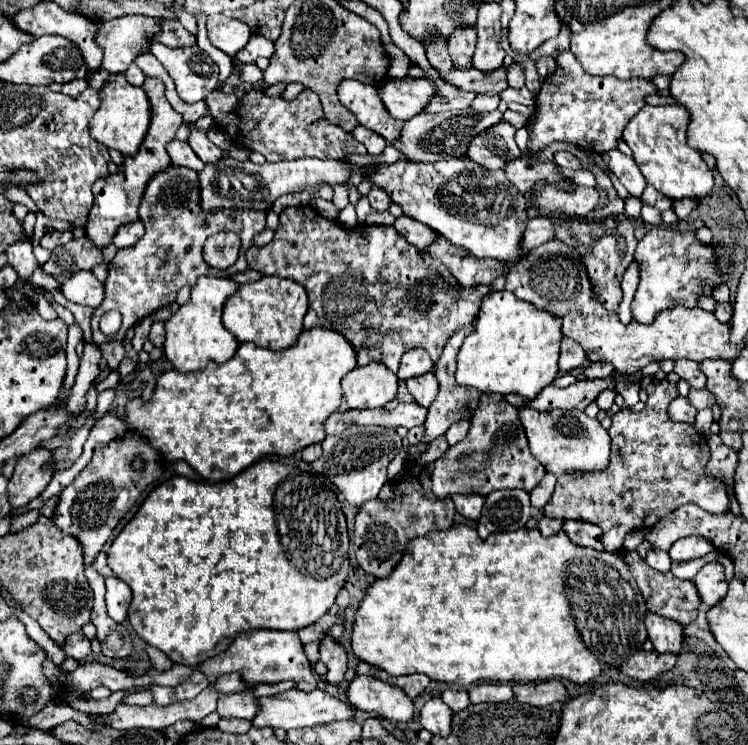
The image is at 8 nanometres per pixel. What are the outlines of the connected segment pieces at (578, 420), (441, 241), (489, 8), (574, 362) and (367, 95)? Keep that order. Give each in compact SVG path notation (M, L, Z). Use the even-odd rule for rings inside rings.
M520 406L518 410L520 422L524 426L530 452L538 462L546 468L546 472L554 476L562 474L588 474L596 470L604 470L610 462L610 436L594 418L588 418L578 410L550 410L538 412L528 406ZM604 460L604 464L600 464Z
M438 236L438 240L428 246L426 252L432 258L440 260L462 286L492 284L498 276L504 274L504 264L496 260L478 260L470 256L464 248L456 248L446 242L444 236Z
M486 2L478 10L478 44L474 52L474 68L476 70L496 70L502 66L504 50L500 46L502 40L502 26L500 26L502 8L496 2Z
M562 338L562 346L560 346L560 360L558 360L558 366L560 366L560 374L572 370L572 368L580 368L586 364L586 352L584 348L574 342L572 338Z
M344 80L338 88L340 102L358 118L360 126L380 134L386 142L396 142L400 130L404 128L402 120L394 120L378 96L378 90L370 84L356 80Z

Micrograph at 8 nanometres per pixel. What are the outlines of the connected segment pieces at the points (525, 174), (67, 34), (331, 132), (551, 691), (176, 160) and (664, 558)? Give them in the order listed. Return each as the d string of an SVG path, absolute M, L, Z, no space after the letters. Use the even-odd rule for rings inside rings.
M520 156L514 162L508 162L506 166L506 176L508 180L522 192L530 192L532 186L536 182L546 182L552 184L556 188L562 188L564 192L572 192L572 182L568 178L564 178L556 166L554 160L546 160L546 162L532 162L530 156Z
M40 2L38 6L34 8L28 8L28 10L20 10L18 14L10 16L14 20L16 26L20 26L20 30L32 34L34 38L38 36L44 36L44 34L56 34L56 36L62 36L62 38L70 38L70 42L74 42L82 56L84 56L84 64L90 68L90 70L96 70L100 68L100 46L96 46L96 22L92 22L90 18L84 18L76 12L68 12L52 2Z
M232 72L232 76L226 80L226 84L222 88L216 88L206 96L206 102L208 102L208 108L210 108L210 114L212 114L214 122L222 130L226 130L226 134L236 144L264 154L264 158L268 162L280 162L280 160L292 160L292 158L340 158L342 160L348 154L366 154L366 148L360 142L356 142L352 138L352 134L344 132L340 126L334 126L324 118L320 98L312 90L302 90L296 100L286 102L280 96L268 98L262 92L264 86L266 84L262 80L256 82L256 84L244 84L240 80L238 72Z
M528 682L528 684L514 684L514 698L520 702L528 702L530 706L550 706L554 702L566 702L566 688L558 682Z
M172 140L168 144L168 156L172 158L174 166L184 166L184 168L190 168L196 172L204 170L204 162L194 154L194 150L188 146L188 142Z
M652 548L646 556L646 562L650 568L658 570L658 572L668 572L670 570L670 556L667 551Z

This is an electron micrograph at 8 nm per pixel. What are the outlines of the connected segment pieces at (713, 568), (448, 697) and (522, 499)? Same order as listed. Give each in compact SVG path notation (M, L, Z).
M708 562L700 568L700 572L694 578L694 584L700 592L700 598L706 606L714 606L720 602L728 590L728 582L724 578L724 566L720 562Z
M446 688L446 690L442 692L442 700L444 700L454 712L464 710L464 708L468 708L468 704L470 704L468 692L466 692L466 690L456 690L456 688Z
M496 490L486 496L482 518L476 524L480 538L492 532L514 532L526 526L532 516L530 494L524 490Z

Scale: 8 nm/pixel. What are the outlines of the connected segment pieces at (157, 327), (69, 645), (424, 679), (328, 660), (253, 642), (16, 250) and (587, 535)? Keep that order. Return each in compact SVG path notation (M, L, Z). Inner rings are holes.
M152 322L150 342L152 342L154 346L158 346L158 348L164 344L164 322Z
M76 632L76 634L72 634L72 636L66 640L64 652L66 652L66 656L72 656L74 660L84 662L84 660L92 654L92 650L90 650L90 640L88 640L82 632Z
M424 674L408 675L407 684L403 684L405 686L402 686L402 689L411 699L414 699L428 686L428 682L430 682L430 678Z
M326 636L320 642L320 660L328 666L326 680L330 684L340 684L344 678L344 672L348 670L346 648L338 640L334 640L332 636Z
M250 630L250 632L242 632L242 634L232 642L232 646L230 646L224 654L220 654L220 656L216 656L216 658L212 658L212 660L200 664L200 666L202 666L202 672L204 672L212 682L214 682L220 674L226 674L226 672L240 672L240 674L242 674L242 680L248 682L248 686L252 686L252 688L254 688L256 684L262 684L262 682L266 682L266 684L276 684L276 682L292 680L292 682L296 682L296 688L298 688L298 690L312 692L312 690L316 688L316 684L318 684L318 678L316 678L316 674L314 674L314 670L312 670L310 660L308 660L306 654L304 654L304 646L302 646L302 642L300 642L300 638L298 638L296 632L276 632L276 630Z
M18 242L10 246L6 250L6 256L8 256L8 264L18 272L18 280L24 280L24 282L28 282L32 272L40 266L32 254L32 244L26 244L26 242Z
M566 520L564 522L564 528L562 528L570 540L578 546L588 546L588 548L594 548L594 550L604 550L602 542L600 542L600 526L596 524L590 524L590 522L576 522L576 520Z

